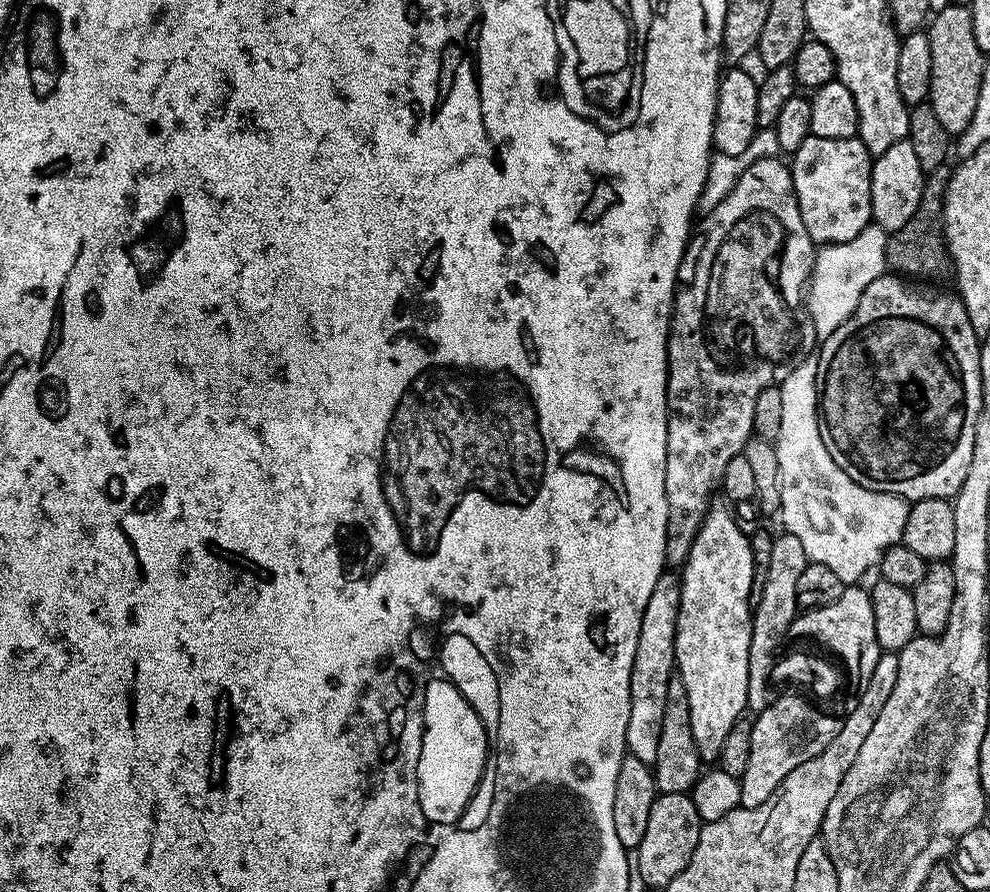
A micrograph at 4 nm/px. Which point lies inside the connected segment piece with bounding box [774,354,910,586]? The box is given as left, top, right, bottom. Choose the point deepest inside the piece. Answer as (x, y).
(845, 527)

